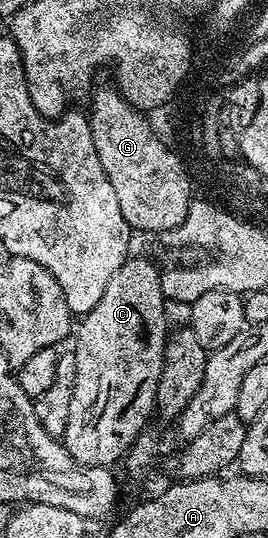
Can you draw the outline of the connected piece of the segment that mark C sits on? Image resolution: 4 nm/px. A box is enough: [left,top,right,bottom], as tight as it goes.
[62,256,170,467]

